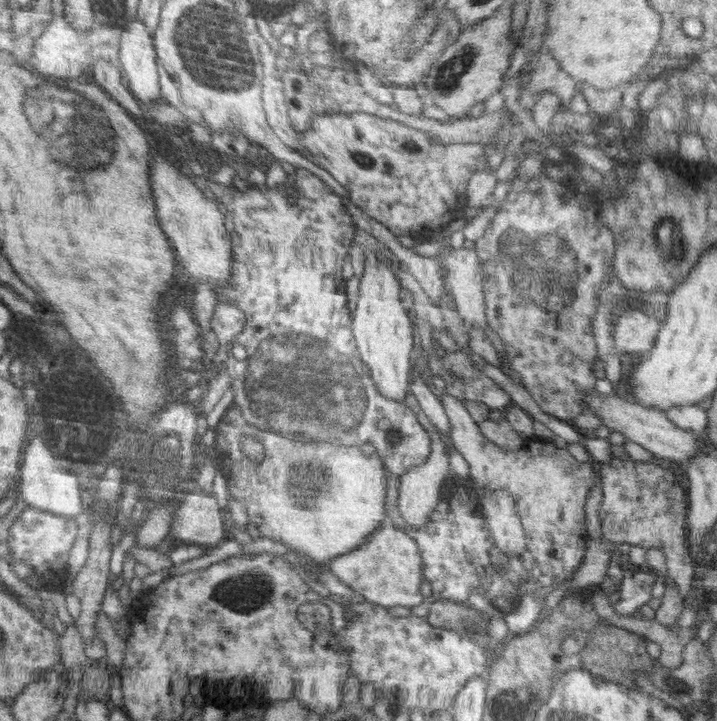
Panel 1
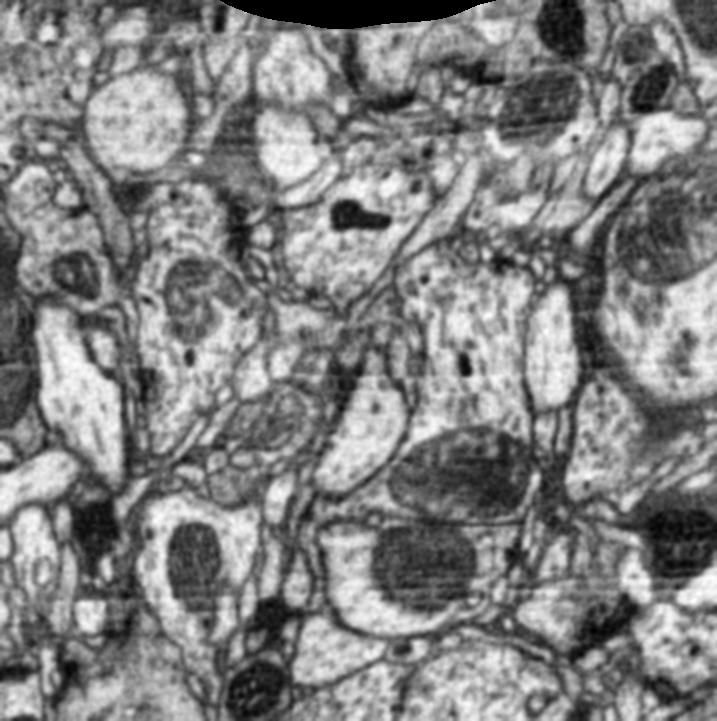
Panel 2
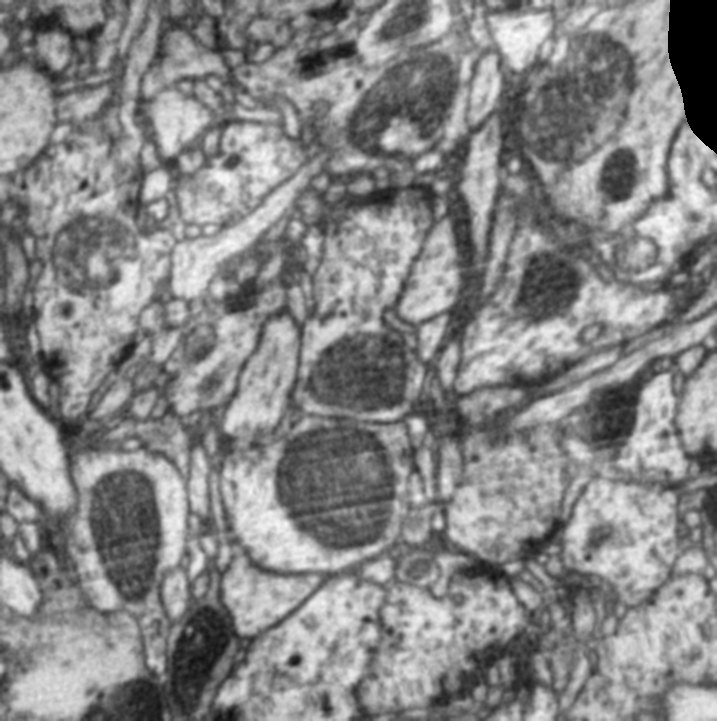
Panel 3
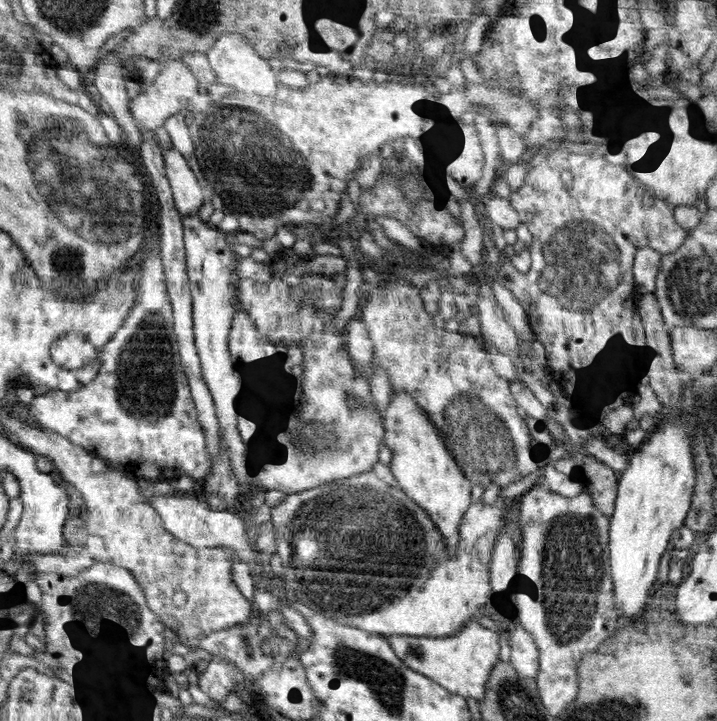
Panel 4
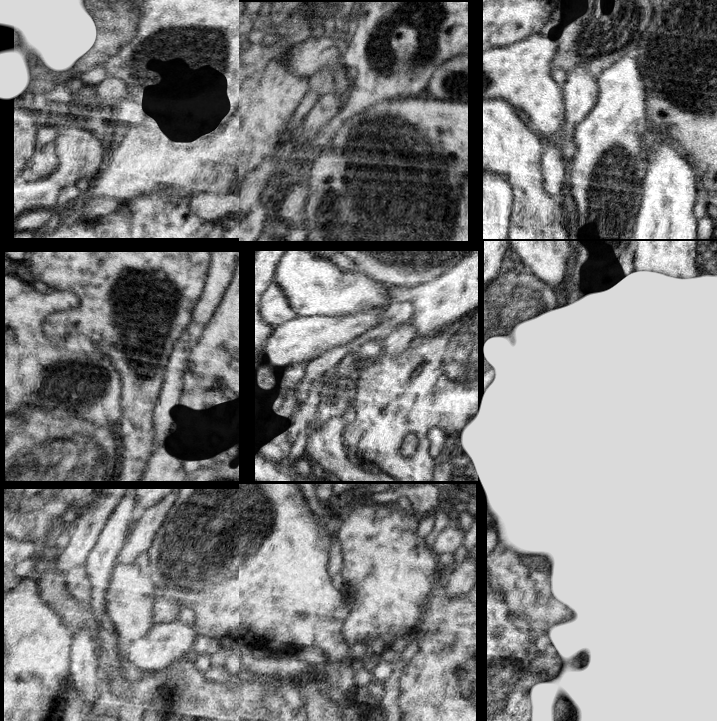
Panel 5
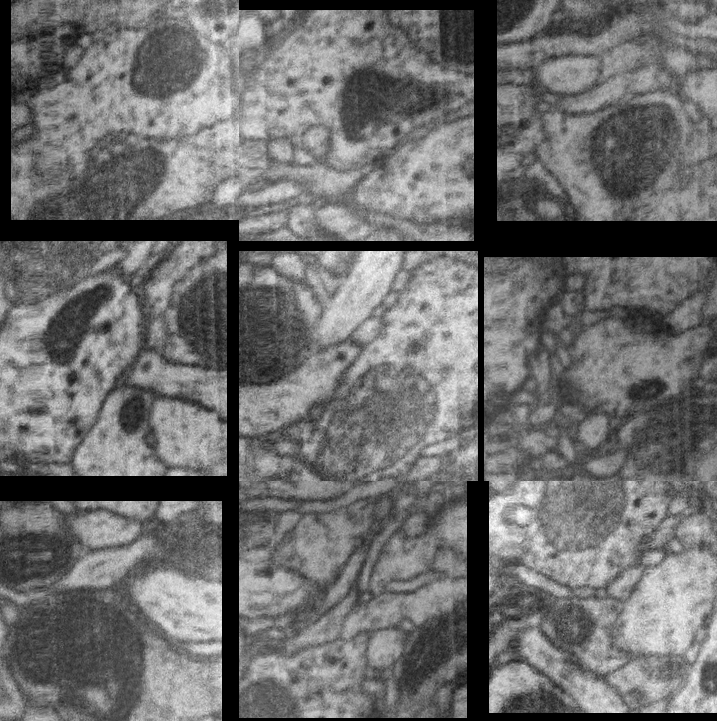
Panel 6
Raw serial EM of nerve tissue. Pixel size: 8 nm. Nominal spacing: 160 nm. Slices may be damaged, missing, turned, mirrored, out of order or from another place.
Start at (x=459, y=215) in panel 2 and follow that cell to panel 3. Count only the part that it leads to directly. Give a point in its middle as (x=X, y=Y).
(x=196, y=261)

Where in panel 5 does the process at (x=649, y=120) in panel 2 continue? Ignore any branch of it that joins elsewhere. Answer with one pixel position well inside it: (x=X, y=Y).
(x=130, y=600)

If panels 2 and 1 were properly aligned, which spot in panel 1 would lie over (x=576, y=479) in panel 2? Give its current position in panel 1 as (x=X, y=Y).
(x=190, y=371)

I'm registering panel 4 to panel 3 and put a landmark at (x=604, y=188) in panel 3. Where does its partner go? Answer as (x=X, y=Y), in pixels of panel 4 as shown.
(x=89, y=287)

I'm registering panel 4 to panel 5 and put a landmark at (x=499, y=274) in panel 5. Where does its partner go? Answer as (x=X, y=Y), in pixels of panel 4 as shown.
(x=466, y=491)

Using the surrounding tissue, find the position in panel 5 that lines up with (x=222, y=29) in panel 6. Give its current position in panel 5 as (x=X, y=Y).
(x=133, y=115)

